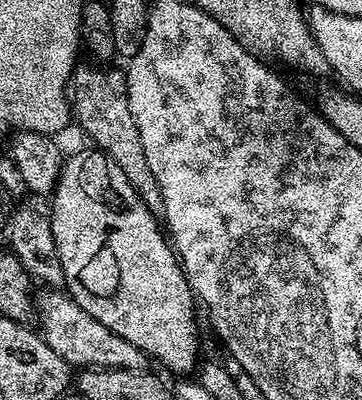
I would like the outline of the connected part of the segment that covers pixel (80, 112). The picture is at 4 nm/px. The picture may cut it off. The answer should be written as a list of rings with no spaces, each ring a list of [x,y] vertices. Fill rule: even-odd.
[[[97,62],[78,63],[73,70],[73,77],[69,80],[69,95],[71,97],[71,112],[81,123],[81,128],[94,140],[96,147],[105,155],[110,156],[115,163],[127,174],[133,189],[141,195],[141,201],[148,206],[155,214],[164,213],[163,194],[159,190],[159,182],[147,166],[147,154],[143,154],[143,138],[139,138],[139,126],[135,126],[135,118],[131,116],[131,106],[129,105],[129,95],[127,94],[127,82],[125,72],[122,69],[109,68],[113,66],[102,66]]]

